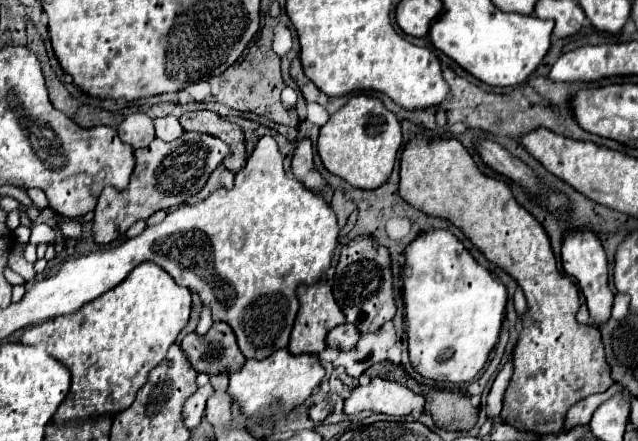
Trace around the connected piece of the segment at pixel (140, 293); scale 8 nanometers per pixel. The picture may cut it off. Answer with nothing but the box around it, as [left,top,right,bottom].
[20,263,192,425]

